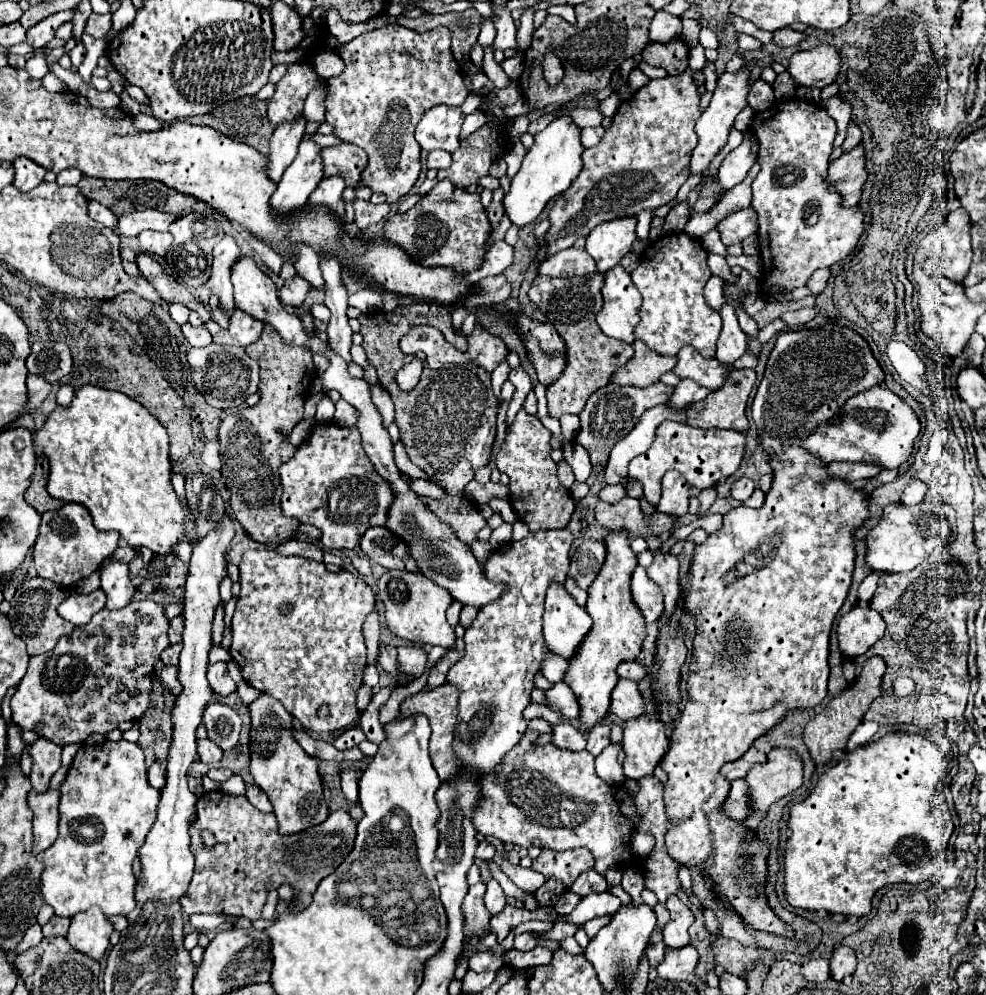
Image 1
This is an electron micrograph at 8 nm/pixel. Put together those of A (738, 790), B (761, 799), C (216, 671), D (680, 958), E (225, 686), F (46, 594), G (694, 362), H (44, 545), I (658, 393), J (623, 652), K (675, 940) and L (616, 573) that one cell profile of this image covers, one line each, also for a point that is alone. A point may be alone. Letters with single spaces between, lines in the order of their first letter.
A
B
C E
D
F
G
H
I
J L
K

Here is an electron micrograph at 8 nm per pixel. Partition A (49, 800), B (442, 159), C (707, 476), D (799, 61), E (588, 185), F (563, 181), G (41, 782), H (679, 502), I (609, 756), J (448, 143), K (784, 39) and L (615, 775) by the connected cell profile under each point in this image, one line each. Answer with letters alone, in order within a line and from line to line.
A
B
C
D
E
F
G
H
I L
J
K

